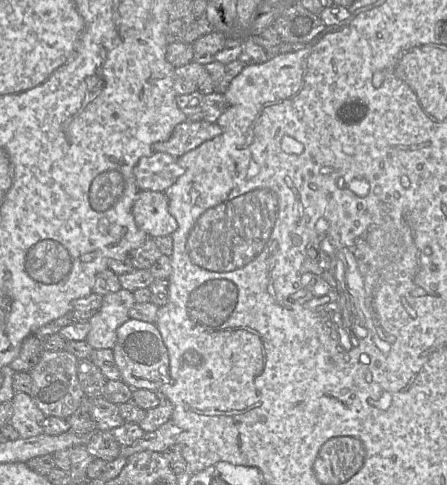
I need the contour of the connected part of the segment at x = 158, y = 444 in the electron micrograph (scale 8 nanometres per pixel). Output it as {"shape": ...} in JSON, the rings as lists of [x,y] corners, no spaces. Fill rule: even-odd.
{"shape":[[[169,419],[163,425],[152,432],[145,432],[129,446],[121,446],[119,456],[125,458],[142,451],[164,452],[176,443],[180,429]]]}

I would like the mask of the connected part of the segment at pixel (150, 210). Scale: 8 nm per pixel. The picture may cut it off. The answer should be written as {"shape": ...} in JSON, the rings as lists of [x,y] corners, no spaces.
{"shape":[[[140,190],[132,213],[137,226],[151,238],[172,235],[178,228],[176,219],[169,211],[168,197],[164,192]]]}

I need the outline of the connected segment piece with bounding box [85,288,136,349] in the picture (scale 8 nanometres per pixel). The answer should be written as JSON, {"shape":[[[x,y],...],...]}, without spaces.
{"shape":[[[124,288],[104,295],[101,308],[88,320],[90,332],[85,339],[87,343],[94,349],[112,349],[117,329],[130,319],[129,311],[135,302],[133,292]]]}

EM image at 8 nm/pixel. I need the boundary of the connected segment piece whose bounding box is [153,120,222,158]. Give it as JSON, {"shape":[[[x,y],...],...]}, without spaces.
{"shape":[[[186,120],[175,127],[168,140],[153,144],[153,153],[165,152],[179,158],[221,133],[222,129],[216,122]]]}

